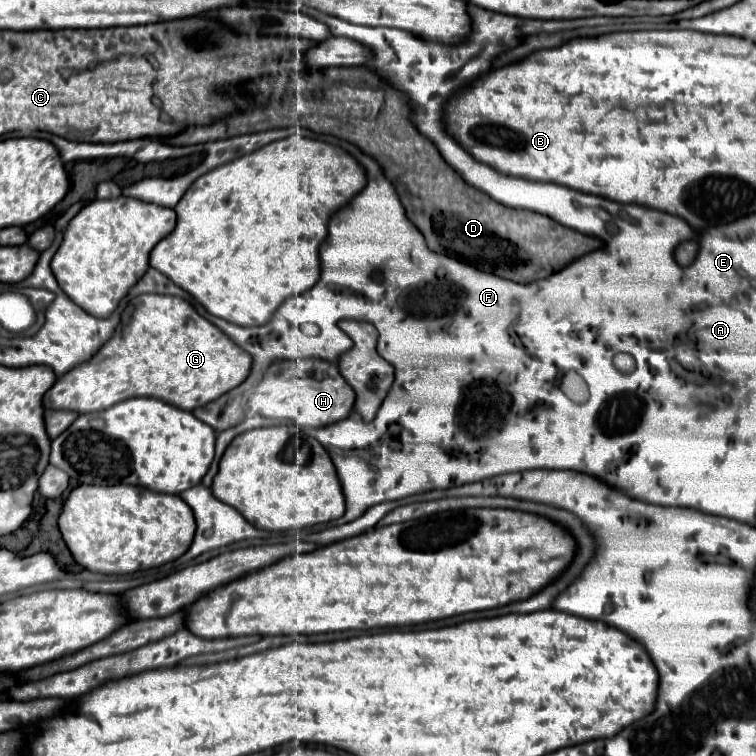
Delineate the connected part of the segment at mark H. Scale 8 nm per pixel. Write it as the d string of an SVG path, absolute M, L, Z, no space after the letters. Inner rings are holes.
M311 357L311 359L297 359L297 361L279 361L279 359L273 361L265 369L261 383L249 391L247 407L249 407L249 413L257 413L261 417L279 419L279 421L293 421L299 427L323 427L323 425L331 425L335 421L345 419L353 411L353 403L355 403L355 393L347 385L347 381L341 377L337 365Z

